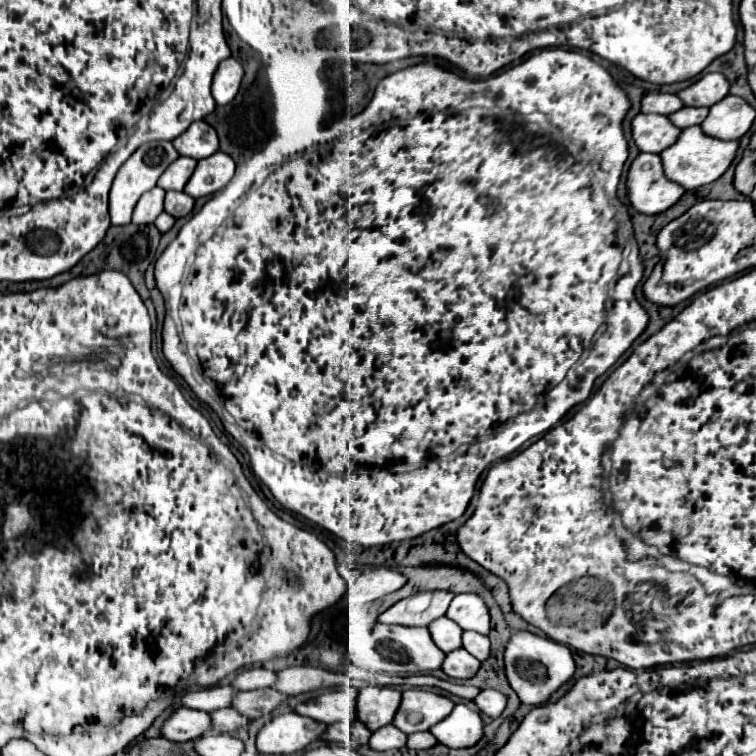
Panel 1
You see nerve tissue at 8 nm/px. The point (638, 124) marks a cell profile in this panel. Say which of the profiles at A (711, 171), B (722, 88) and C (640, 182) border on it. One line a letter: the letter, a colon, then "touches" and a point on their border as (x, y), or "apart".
A: touches (671, 144)
B: apart
C: touches (650, 152)

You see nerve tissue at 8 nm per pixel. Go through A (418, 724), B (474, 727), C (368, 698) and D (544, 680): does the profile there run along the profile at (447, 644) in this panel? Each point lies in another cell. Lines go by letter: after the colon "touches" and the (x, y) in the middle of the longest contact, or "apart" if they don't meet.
A: apart
B: apart
C: apart
D: apart

